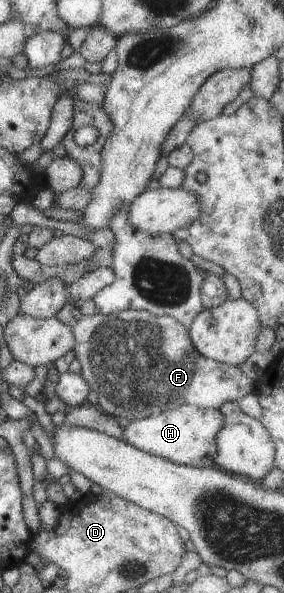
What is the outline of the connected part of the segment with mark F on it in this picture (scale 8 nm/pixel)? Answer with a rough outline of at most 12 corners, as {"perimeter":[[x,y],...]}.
{"perimeter":[[81,315],[72,350],[97,406],[137,420],[254,392],[188,328]]}

